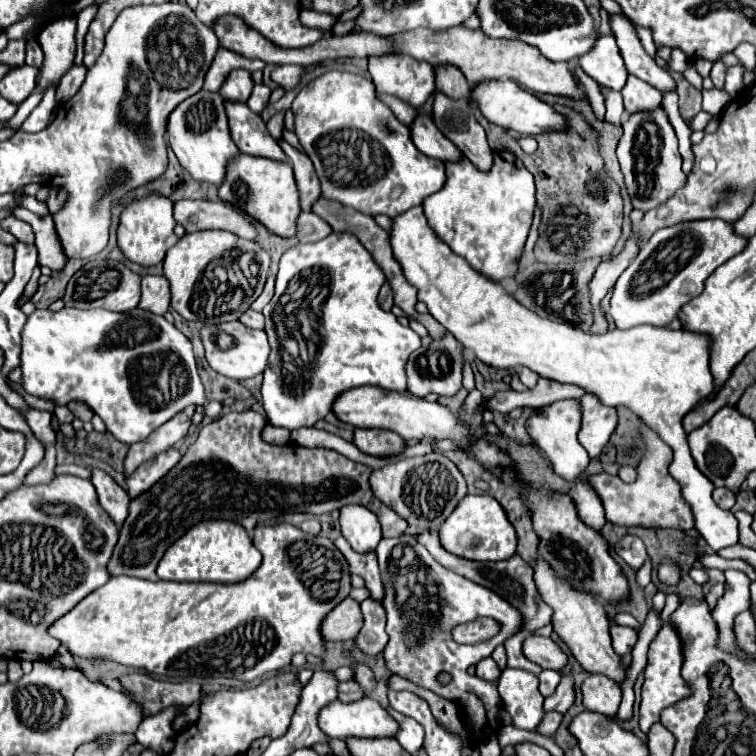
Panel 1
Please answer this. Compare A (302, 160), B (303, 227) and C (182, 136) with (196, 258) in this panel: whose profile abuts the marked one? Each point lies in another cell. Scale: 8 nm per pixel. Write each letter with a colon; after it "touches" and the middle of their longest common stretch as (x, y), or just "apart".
A: apart
B: apart
C: apart

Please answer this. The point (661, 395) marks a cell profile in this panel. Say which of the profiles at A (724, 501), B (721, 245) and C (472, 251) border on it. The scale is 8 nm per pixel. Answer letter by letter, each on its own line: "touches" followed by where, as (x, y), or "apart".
A: touches (716, 503)
B: touches (639, 324)
C: touches (454, 251)

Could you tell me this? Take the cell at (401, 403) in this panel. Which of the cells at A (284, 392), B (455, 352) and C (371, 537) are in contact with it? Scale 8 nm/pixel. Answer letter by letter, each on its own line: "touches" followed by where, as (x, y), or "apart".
A: touches (365, 385)
B: touches (415, 395)
C: apart

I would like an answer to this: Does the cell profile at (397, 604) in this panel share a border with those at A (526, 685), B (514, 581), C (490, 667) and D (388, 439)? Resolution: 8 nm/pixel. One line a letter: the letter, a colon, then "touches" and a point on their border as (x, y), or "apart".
A: touches (499, 696)
B: touches (471, 580)
C: touches (485, 680)
D: apart

